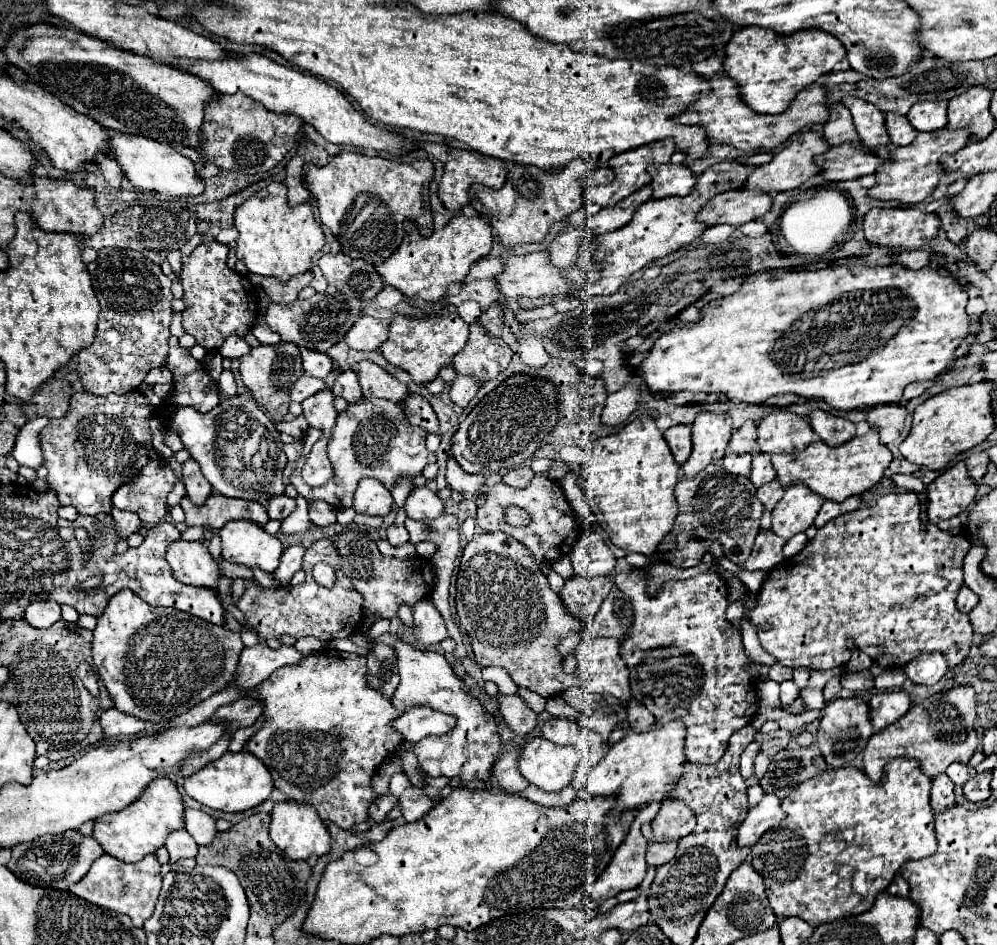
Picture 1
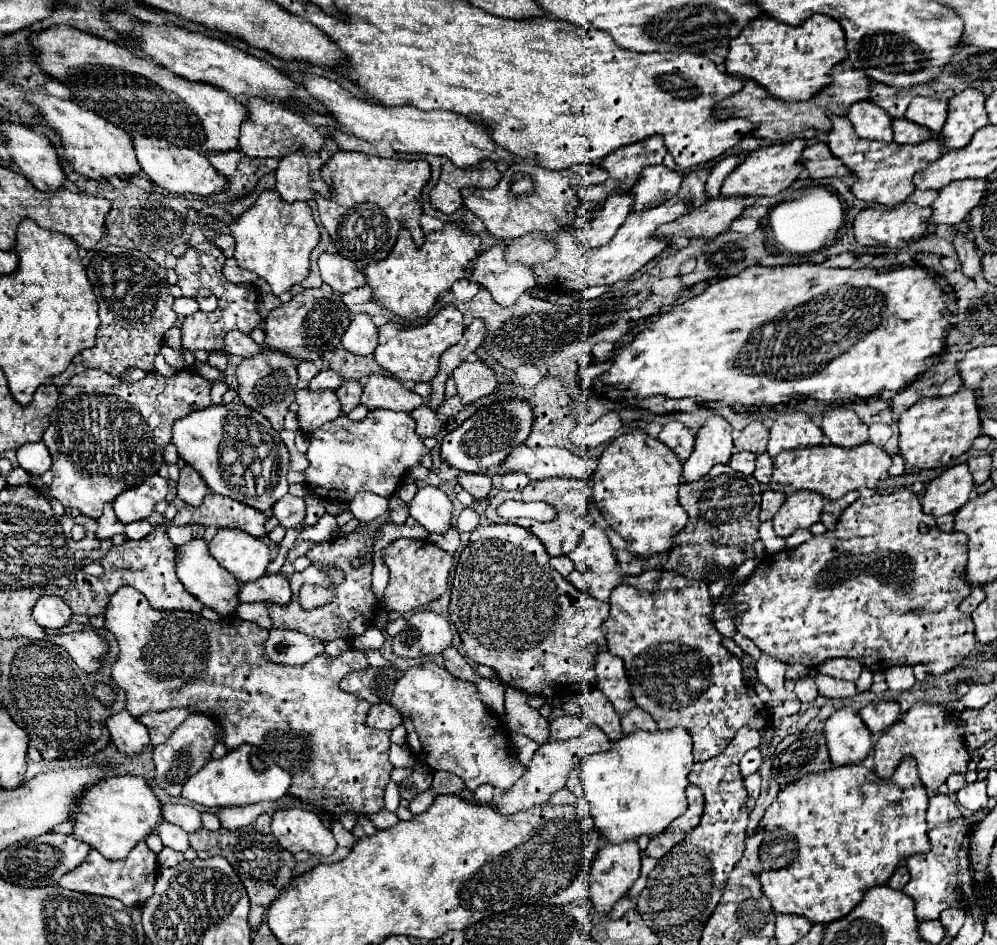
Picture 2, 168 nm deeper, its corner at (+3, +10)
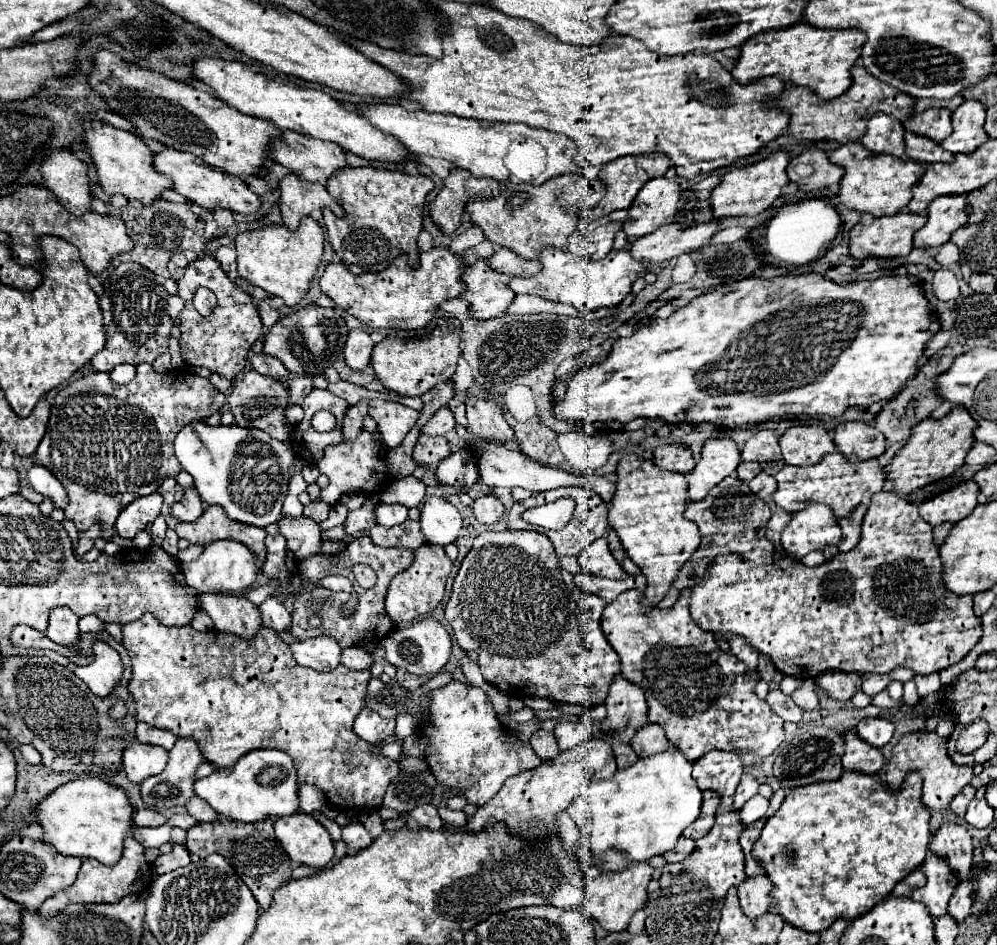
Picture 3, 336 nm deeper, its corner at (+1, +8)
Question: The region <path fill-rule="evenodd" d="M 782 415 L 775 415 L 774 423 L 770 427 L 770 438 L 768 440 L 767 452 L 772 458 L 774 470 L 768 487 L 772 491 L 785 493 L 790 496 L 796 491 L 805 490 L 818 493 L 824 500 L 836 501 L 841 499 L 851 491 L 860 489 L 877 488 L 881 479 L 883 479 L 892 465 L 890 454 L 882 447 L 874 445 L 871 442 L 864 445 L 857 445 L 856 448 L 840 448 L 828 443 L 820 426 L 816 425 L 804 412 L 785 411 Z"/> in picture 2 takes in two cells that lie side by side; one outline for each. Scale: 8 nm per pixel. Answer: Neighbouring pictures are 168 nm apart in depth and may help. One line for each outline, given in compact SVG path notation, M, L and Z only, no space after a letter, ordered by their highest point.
M796 410L782 412L778 417L775 415L774 423L769 429L767 452L772 460L781 452L828 443L820 426L806 413Z
M871 442L856 448L840 448L831 443L812 448L781 452L773 459L774 470L768 487L790 496L805 490L818 493L824 500L836 501L851 491L877 488L892 465L890 454Z

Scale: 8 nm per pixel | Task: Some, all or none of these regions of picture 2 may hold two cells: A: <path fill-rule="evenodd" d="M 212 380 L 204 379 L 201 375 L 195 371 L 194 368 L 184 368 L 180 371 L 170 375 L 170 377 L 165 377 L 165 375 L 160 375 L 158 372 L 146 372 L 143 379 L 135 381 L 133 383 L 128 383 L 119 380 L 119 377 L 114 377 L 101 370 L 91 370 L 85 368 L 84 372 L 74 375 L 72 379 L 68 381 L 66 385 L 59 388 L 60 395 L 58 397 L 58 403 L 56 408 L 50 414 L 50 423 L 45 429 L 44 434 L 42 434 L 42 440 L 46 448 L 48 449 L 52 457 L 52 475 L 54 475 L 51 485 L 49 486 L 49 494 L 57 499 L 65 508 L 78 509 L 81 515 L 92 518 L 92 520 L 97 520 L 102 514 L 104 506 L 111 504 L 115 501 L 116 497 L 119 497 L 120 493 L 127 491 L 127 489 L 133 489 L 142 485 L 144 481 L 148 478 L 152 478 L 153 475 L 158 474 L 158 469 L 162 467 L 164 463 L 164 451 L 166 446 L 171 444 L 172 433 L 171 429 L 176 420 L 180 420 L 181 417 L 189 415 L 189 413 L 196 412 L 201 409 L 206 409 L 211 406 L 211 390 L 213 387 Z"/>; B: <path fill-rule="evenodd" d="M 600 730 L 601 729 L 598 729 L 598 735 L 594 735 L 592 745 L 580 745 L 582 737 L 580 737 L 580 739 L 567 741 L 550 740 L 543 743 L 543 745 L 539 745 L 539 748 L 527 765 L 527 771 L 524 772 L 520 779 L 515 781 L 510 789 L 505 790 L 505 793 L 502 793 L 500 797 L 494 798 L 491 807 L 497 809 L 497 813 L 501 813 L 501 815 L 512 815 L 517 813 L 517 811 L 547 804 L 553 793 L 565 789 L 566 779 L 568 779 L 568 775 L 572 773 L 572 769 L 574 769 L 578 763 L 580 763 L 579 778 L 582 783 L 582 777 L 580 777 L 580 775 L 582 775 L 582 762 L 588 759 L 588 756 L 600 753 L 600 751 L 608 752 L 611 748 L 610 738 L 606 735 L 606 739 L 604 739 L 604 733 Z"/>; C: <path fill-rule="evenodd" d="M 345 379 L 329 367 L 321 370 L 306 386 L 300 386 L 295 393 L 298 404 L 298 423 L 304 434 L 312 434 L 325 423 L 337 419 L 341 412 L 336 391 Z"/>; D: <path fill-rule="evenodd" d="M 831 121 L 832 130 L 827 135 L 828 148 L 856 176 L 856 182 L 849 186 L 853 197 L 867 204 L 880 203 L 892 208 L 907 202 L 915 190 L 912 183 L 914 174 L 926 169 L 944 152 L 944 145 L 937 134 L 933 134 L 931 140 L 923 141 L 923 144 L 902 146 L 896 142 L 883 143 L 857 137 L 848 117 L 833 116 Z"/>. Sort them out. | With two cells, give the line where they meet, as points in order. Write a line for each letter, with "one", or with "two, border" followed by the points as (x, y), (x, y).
A: one
B: one
C: two, border (305, 386), (311, 389), (328, 389), (335, 392)
D: one

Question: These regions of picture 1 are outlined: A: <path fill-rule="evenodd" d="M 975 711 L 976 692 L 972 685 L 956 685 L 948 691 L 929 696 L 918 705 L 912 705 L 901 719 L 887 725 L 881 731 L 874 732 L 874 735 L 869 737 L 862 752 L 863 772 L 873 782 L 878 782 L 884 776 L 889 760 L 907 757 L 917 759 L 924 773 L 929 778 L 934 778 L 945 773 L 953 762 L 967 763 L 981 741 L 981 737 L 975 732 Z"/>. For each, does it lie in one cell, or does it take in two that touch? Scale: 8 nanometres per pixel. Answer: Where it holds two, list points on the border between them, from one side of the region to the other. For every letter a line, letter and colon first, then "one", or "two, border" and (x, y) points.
A: one

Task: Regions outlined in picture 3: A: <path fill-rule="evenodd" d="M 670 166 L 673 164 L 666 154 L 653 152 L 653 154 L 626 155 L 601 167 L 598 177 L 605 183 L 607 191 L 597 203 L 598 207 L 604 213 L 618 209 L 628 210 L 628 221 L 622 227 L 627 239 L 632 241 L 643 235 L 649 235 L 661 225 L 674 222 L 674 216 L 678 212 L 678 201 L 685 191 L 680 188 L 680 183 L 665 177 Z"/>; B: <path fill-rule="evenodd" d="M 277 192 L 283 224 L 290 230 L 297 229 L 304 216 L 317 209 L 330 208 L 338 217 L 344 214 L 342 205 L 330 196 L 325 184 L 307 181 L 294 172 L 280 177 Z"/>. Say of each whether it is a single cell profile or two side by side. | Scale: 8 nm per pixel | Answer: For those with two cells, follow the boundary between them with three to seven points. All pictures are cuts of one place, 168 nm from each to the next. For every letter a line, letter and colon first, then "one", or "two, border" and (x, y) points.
A: two, border (664, 176), (658, 175), (651, 178), (636, 193), (627, 209)
B: one

